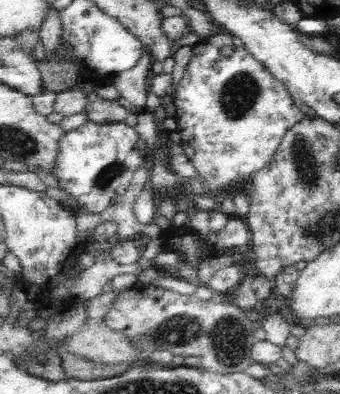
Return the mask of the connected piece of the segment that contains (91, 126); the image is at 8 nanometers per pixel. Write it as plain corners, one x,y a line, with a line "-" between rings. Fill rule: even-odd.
86,121
84,125
68,131
62,137
62,145
60,145
60,159
58,159
58,167
56,167
56,177
60,179
60,189
70,193
72,197
76,197
80,203
84,203
88,207
88,213
102,213
104,209
108,209
116,197
120,193
124,193
134,179
136,169
142,167
144,157
140,155
142,149
136,147
138,143
138,131
130,125
126,125
124,121

